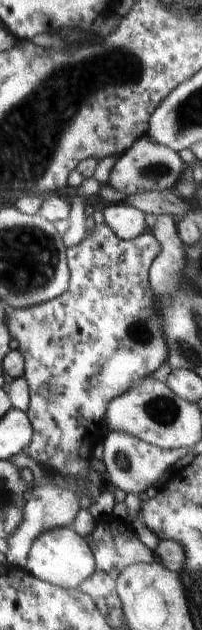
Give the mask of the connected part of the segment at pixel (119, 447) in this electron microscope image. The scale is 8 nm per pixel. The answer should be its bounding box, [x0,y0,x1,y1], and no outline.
[101,431,186,496]

